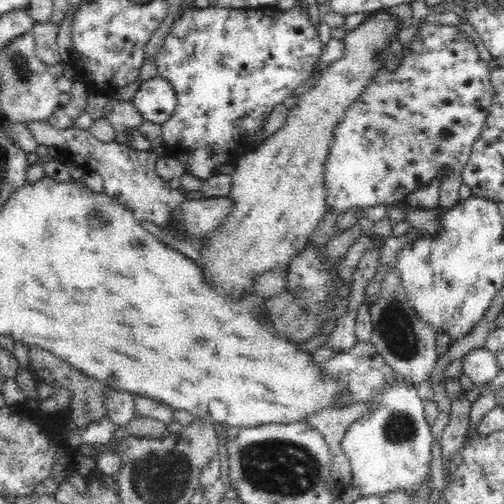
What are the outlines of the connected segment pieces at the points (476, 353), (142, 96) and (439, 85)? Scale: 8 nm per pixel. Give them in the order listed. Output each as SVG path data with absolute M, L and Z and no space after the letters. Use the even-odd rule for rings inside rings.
M485 347L476 348L460 358L462 361L462 372L475 384L486 384L496 378L500 372L498 361L494 354Z
M159 76L142 82L131 103L146 122L164 124L175 111L176 91Z
M426 22L419 28L419 35L412 40L409 47L407 49L404 48L403 55L403 59L400 59L400 64L396 66L395 70L382 67L380 71L375 72L374 78L366 84L366 90L358 96L358 99L352 101L346 107L342 120L334 129L330 150L323 166L323 183L327 192L325 196L327 210L335 210L333 213L337 214L337 216L344 214L344 212L350 209L365 209L370 208L370 206L380 206L380 204L384 204L384 206L391 209L404 200L411 192L428 186L438 173L443 173L440 183L439 206L448 209L454 206L460 199L458 190L462 186L462 177L460 177L462 168L466 166L468 156L472 152L472 146L474 146L474 142L480 136L487 112L492 104L493 87L490 83L489 64L480 59L476 45L467 35L462 34L460 27L442 26Z

